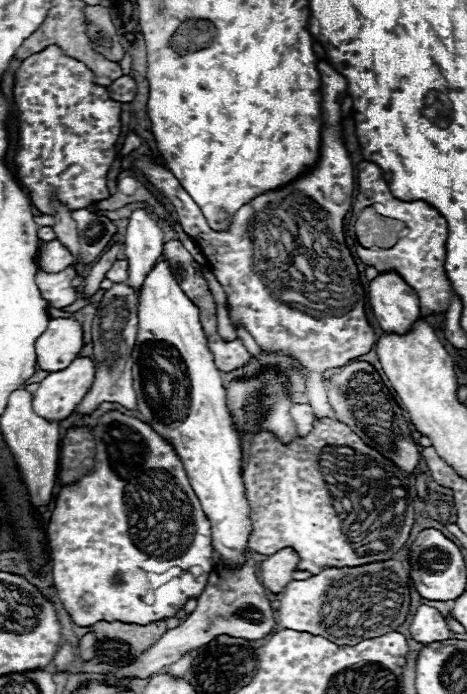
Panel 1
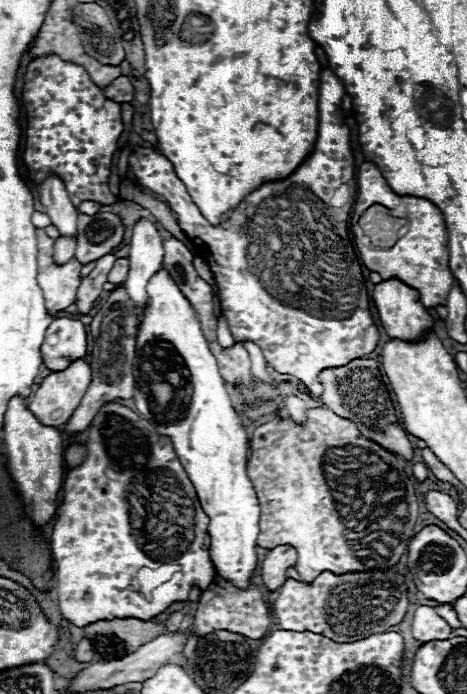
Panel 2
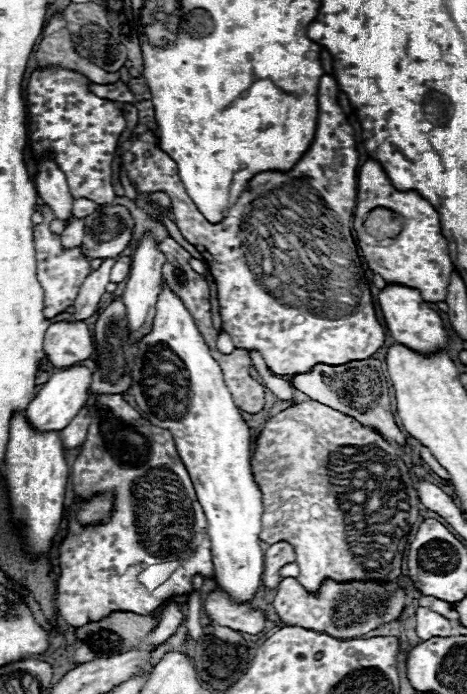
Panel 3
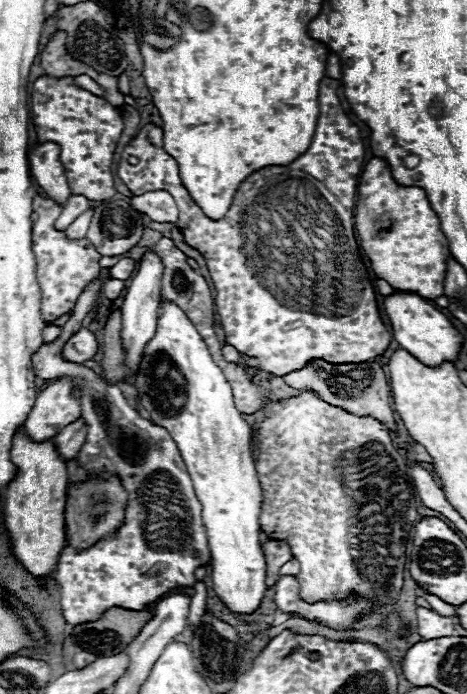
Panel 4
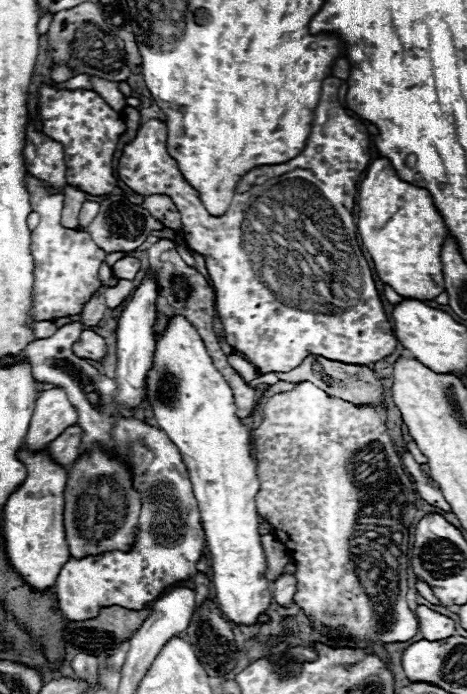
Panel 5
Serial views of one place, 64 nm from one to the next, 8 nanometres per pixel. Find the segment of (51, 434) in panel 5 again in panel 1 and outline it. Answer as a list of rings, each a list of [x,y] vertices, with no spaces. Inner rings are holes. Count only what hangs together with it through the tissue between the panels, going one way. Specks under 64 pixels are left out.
[[[76,358],[68,368],[50,372],[32,396],[34,412],[50,422],[68,418],[90,390],[94,372],[90,358]]]

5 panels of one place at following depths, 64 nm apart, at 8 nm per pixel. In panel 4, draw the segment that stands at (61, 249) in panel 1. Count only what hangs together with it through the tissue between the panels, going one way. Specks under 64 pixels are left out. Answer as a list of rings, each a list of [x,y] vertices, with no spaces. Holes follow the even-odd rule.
[[[88,208],[86,212],[82,212],[82,214],[66,228],[68,238],[82,238],[82,236],[86,236],[86,230],[88,230],[88,224],[90,224],[90,220],[92,220],[92,214],[94,214],[94,208]]]

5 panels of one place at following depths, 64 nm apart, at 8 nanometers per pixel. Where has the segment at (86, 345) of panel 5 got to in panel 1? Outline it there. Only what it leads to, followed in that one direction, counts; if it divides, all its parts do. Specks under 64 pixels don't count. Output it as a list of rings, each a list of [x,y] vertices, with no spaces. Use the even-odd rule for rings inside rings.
[[[52,318],[46,332],[36,342],[36,356],[38,356],[38,368],[48,372],[58,372],[58,368],[66,368],[80,354],[84,346],[84,332],[80,322],[72,318]]]

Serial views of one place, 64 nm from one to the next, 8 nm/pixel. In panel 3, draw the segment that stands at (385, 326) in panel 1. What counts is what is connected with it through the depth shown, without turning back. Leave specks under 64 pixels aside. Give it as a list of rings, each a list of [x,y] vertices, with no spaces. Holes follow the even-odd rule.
[[[388,284],[384,290],[380,290],[378,294],[378,304],[382,308],[384,320],[386,320],[386,328],[390,330],[390,336],[420,354],[434,354],[438,350],[446,350],[448,344],[448,332],[444,328],[442,318],[438,316],[438,312],[434,312],[428,302],[422,300],[420,292],[414,288],[406,288],[406,286],[398,286],[398,284]]]

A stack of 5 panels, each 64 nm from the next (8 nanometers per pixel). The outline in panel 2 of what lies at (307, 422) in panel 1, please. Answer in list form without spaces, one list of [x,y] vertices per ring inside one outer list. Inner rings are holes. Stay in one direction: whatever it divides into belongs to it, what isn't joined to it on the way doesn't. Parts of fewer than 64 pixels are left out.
[[[280,394],[280,398],[284,400],[284,412],[286,414],[290,414],[296,422],[304,422],[304,410],[306,410],[306,404],[300,400],[300,398],[296,398],[294,394],[290,396],[290,398],[284,398],[282,394]]]

